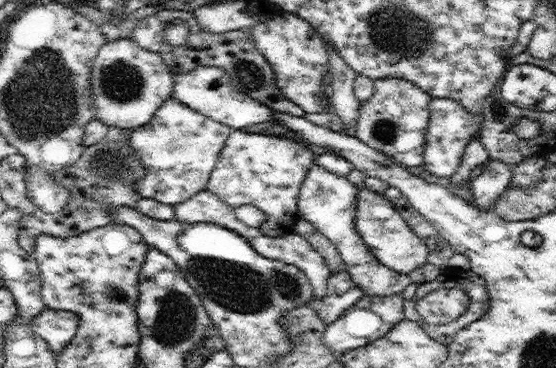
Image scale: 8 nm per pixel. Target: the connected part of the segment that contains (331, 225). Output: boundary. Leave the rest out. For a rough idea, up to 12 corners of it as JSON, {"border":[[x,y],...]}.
{"border":[[314,161],[299,218],[336,247],[365,295],[393,296],[408,274],[382,265],[355,225],[358,187]]}

